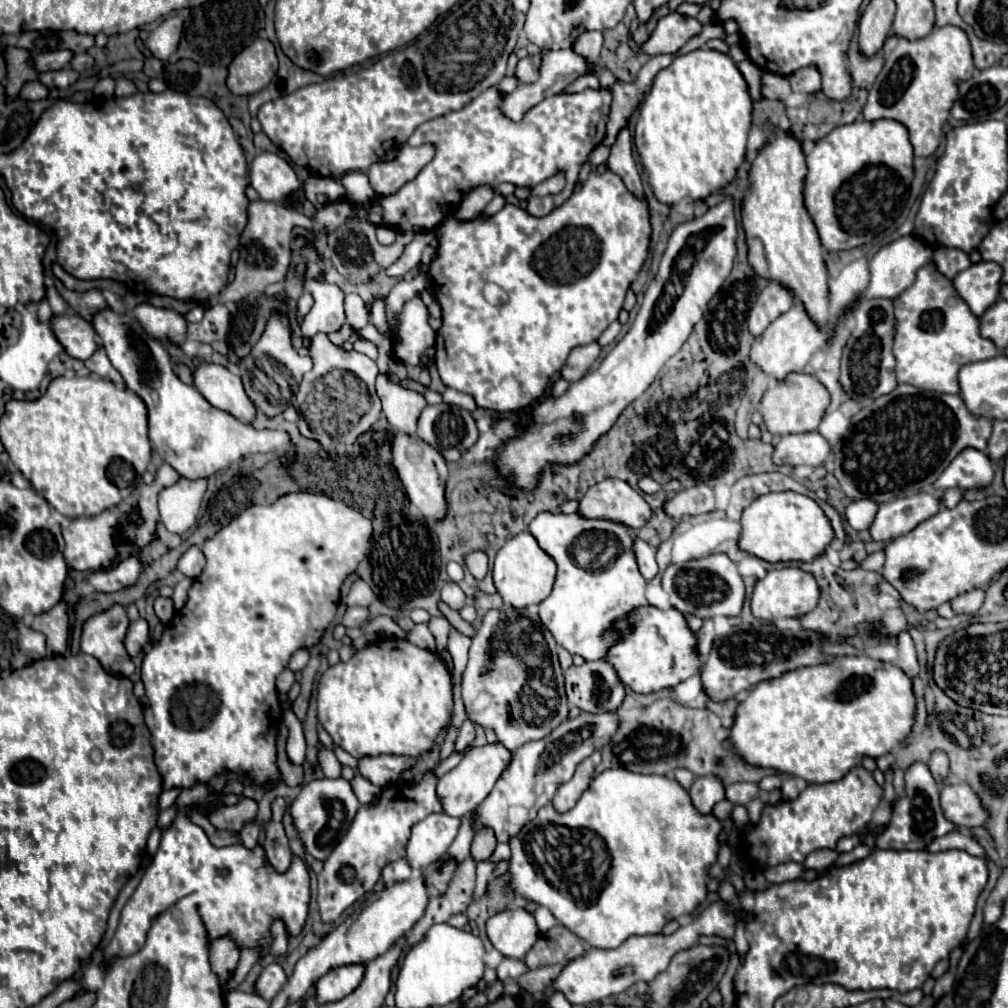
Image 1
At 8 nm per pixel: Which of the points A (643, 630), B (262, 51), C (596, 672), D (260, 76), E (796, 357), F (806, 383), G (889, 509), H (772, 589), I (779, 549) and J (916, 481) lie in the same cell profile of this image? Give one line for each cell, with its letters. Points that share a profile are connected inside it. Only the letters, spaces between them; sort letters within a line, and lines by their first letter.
A
B D
C
E
F
G
H
I
J

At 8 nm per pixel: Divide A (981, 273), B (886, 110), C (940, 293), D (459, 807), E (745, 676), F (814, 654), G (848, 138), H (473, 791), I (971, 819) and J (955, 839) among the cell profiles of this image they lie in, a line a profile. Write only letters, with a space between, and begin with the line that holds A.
A
B
C
D H
E F
G
I
J

